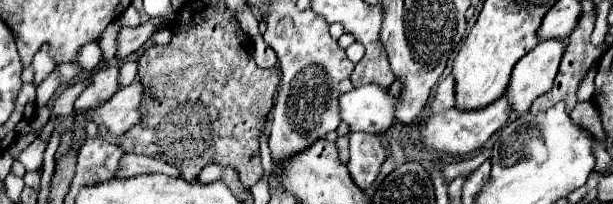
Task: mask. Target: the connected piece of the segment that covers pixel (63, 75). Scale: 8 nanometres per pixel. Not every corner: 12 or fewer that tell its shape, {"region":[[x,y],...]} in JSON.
{"region":[[59,65],[60,83],[69,84],[81,73],[81,67]]}

